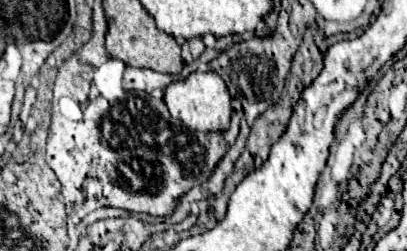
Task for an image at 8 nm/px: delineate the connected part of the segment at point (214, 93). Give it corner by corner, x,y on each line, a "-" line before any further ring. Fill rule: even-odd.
194,71
182,81
172,81
164,89
164,101
170,109
170,115
194,131
224,131
224,127
230,123
230,93
222,77
214,71

